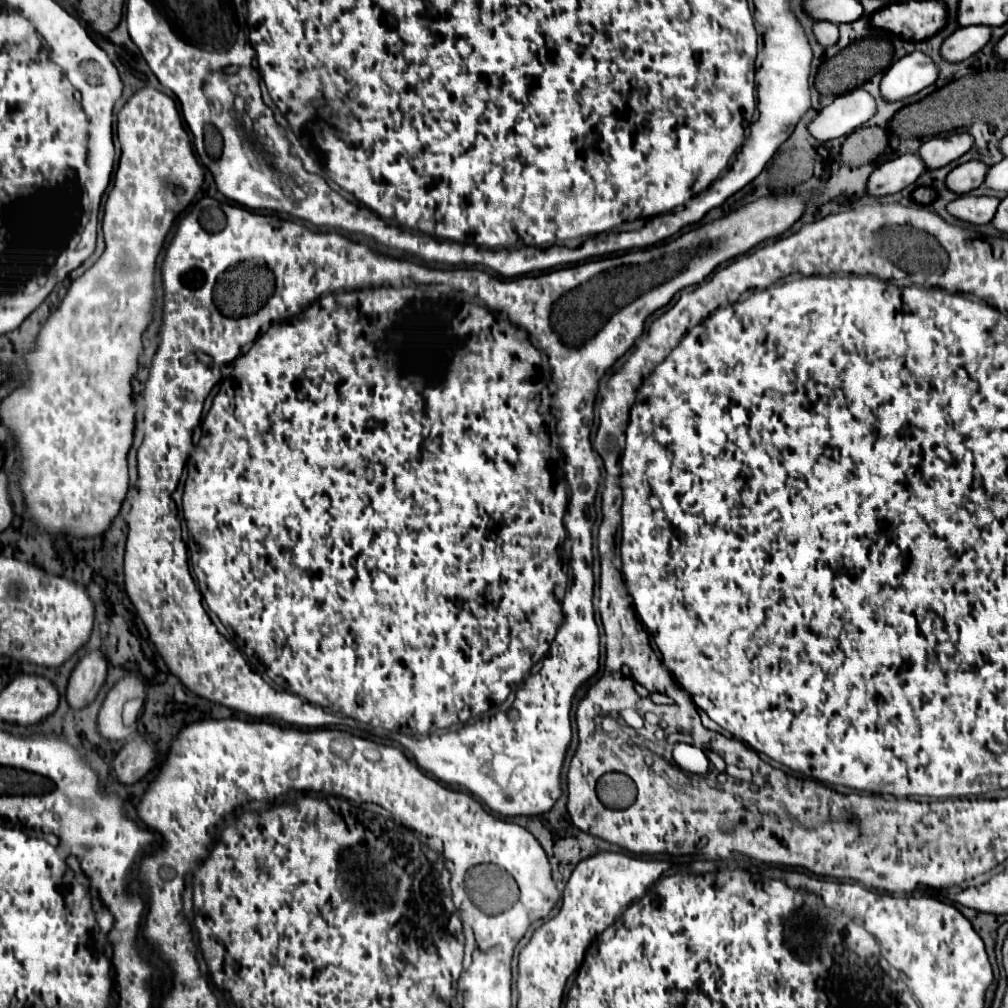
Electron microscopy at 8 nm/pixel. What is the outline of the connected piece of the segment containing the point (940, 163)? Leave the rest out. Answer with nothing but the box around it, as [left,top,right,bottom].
[918,133,972,169]

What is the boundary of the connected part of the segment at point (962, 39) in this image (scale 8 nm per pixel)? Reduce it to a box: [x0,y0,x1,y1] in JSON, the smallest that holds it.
[940,25,990,63]

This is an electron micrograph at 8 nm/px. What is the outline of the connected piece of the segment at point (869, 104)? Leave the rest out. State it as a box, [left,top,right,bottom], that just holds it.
[808,89,876,141]

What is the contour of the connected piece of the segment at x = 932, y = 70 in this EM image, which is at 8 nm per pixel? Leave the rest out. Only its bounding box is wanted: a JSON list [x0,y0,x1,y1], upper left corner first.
[880,51,938,101]

